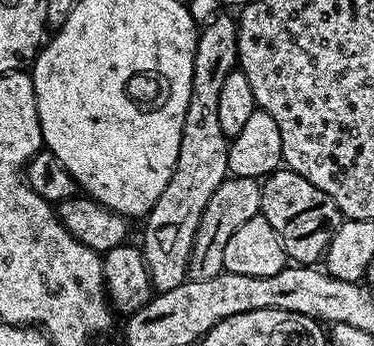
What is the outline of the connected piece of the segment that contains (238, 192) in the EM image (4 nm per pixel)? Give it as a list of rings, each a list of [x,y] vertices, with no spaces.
[[[228,176],[226,181],[213,191],[213,199],[205,203],[205,211],[201,215],[201,223],[197,227],[197,235],[193,239],[193,251],[189,255],[187,276],[192,281],[213,279],[213,275],[224,272],[225,246],[233,239],[233,231],[238,231],[249,219],[260,216],[259,204],[263,198],[260,182],[253,177]]]

